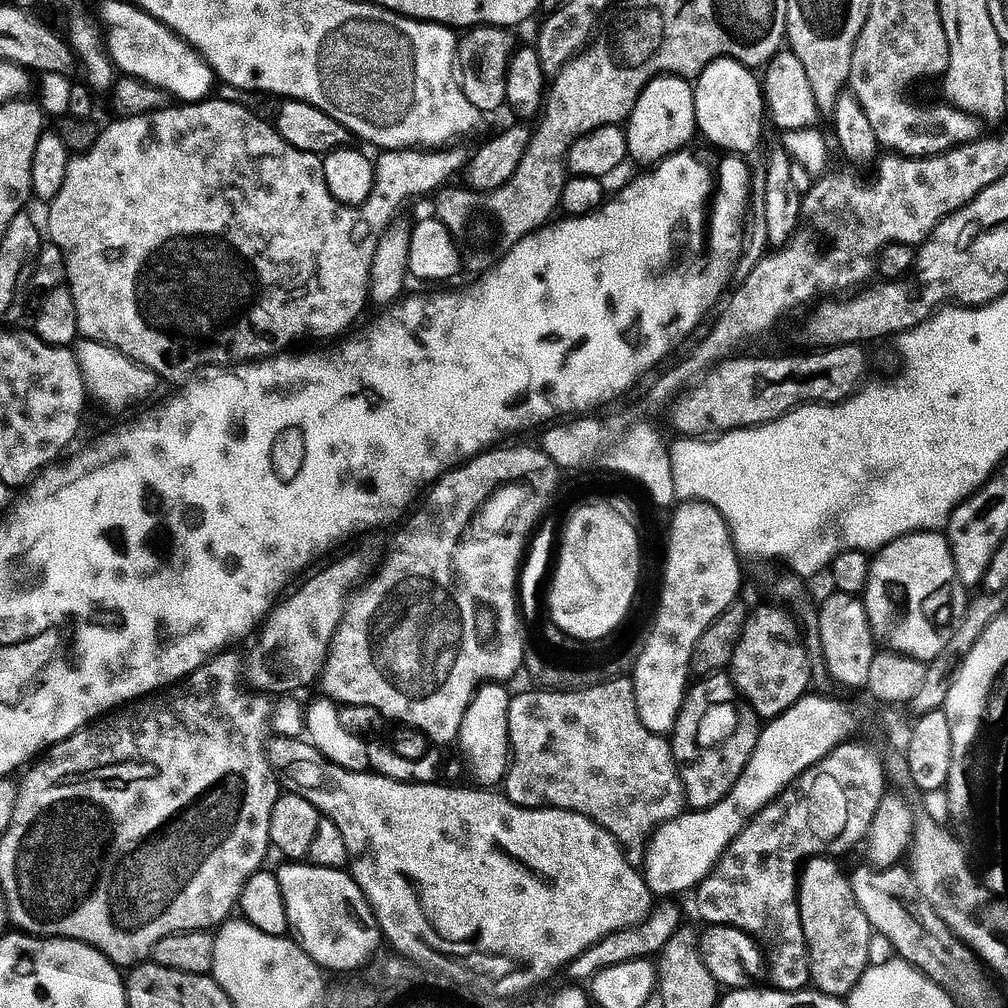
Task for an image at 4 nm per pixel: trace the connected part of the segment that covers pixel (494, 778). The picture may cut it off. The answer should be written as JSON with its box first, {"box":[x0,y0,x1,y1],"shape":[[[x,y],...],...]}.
{"box":[459,682,512,786],"shape":[[[498,682],[481,685],[475,698],[472,699],[471,706],[467,708],[466,716],[460,727],[459,745],[466,749],[472,770],[478,780],[476,782],[482,786],[496,786],[503,783],[507,779],[508,768],[511,764],[512,740],[509,738],[509,706],[512,694],[505,688],[507,688],[505,685]]]}

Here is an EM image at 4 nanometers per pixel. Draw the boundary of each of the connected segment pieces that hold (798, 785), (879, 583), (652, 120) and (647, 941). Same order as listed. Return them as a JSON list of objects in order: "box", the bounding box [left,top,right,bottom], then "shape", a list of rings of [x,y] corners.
[{"box":[694,743,890,992],"shape":[[[854,743],[838,745],[828,757],[808,772],[802,773],[793,787],[785,790],[772,804],[765,807],[768,812],[801,812],[801,816],[757,814],[753,819],[756,828],[760,828],[760,840],[756,840],[756,848],[760,848],[760,852],[752,852],[752,844],[748,844],[748,856],[744,856],[744,836],[742,833],[738,834],[731,847],[720,857],[716,868],[694,892],[696,908],[705,920],[705,925],[736,927],[756,940],[766,957],[767,975],[772,975],[771,987],[779,988],[781,992],[803,992],[812,984],[810,954],[800,917],[802,865],[817,856],[840,858],[843,852],[848,852],[859,844],[861,847],[870,830],[870,822],[874,822],[874,814],[878,814],[880,799],[884,797],[885,789],[890,784],[885,761],[880,761],[879,754],[864,744]]]},{"box":[862,530,970,662],"shape":[[[929,530],[898,538],[875,553],[862,599],[870,618],[870,630],[881,649],[931,662],[939,658],[942,650],[946,650],[950,638],[954,638],[954,630],[958,630],[968,609],[970,592],[960,581],[959,571],[955,569],[954,554],[947,535],[940,530]]]},{"box":[626,74,697,166],"shape":[[[661,74],[640,91],[632,115],[626,121],[628,155],[644,166],[655,166],[667,156],[683,152],[689,147],[692,135],[697,135],[696,90],[683,76]]]},{"box":[566,902,682,986],"shape":[[[676,902],[657,903],[641,924],[618,930],[614,934],[602,938],[602,942],[590,946],[590,950],[580,954],[574,963],[568,965],[566,976],[572,979],[569,981],[573,985],[584,986],[612,966],[619,966],[626,962],[638,962],[639,960],[651,961],[653,958],[659,957],[660,953],[666,950],[666,942],[670,942],[682,926],[680,908],[674,903]]]}]

